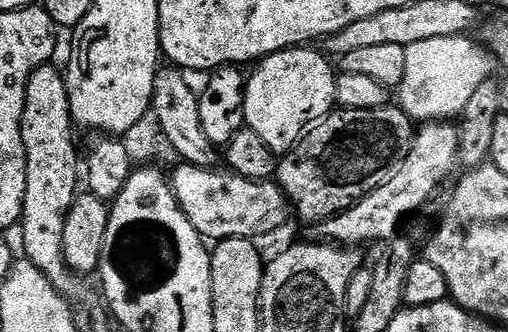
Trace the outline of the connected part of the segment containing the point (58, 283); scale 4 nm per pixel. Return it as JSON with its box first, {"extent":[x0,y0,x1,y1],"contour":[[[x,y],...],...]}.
{"extent":[19,65,89,301],"contour":[[[46,65],[35,69],[25,86],[23,105],[23,149],[27,157],[27,193],[21,210],[19,232],[25,238],[24,258],[30,259],[42,271],[55,289],[66,299],[76,301],[89,295],[84,278],[65,263],[63,253],[63,225],[73,200],[79,194],[79,159],[77,143],[73,140],[75,124],[71,101],[67,93],[62,68]]]}

